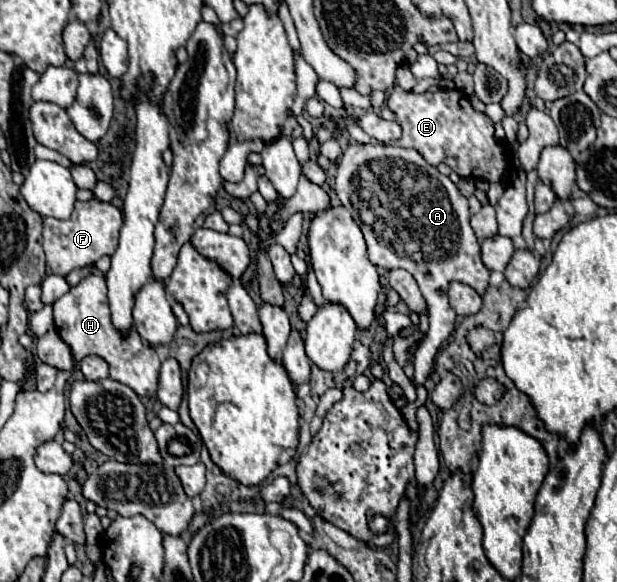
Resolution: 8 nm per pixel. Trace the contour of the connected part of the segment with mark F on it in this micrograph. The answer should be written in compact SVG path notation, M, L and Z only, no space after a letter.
M87 200L75 202L75 210L69 220L43 218L43 250L47 256L47 266L57 276L67 276L73 268L93 266L101 256L113 256L119 244L119 230L123 226L121 212L107 202Z

